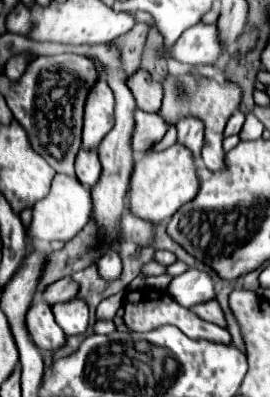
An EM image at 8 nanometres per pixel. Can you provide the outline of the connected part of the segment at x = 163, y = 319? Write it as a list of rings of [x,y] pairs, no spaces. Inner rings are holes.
[[[142,287],[142,289],[136,289],[136,291],[126,293],[126,297],[124,297],[124,325],[130,331],[150,331],[150,329],[156,329],[160,325],[174,325],[186,337],[192,337],[192,339],[206,339],[206,341],[216,341],[216,343],[230,343],[230,333],[224,327],[218,327],[218,325],[208,323],[208,321],[202,321],[190,309],[178,305],[168,293],[154,291],[150,287]]]

